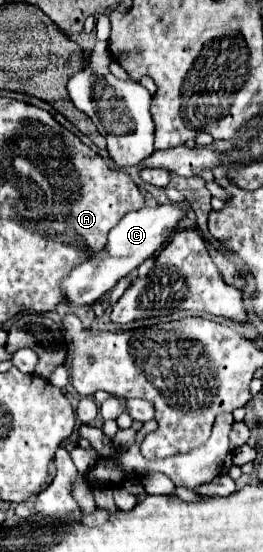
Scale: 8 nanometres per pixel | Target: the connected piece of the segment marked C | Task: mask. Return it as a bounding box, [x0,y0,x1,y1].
[64,200,190,304]

